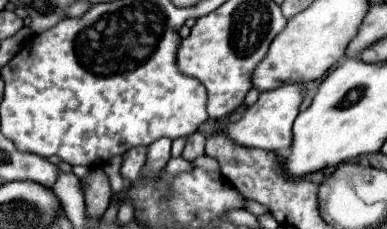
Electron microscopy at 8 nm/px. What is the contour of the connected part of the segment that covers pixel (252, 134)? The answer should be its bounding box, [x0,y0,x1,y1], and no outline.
[222,84,304,152]

